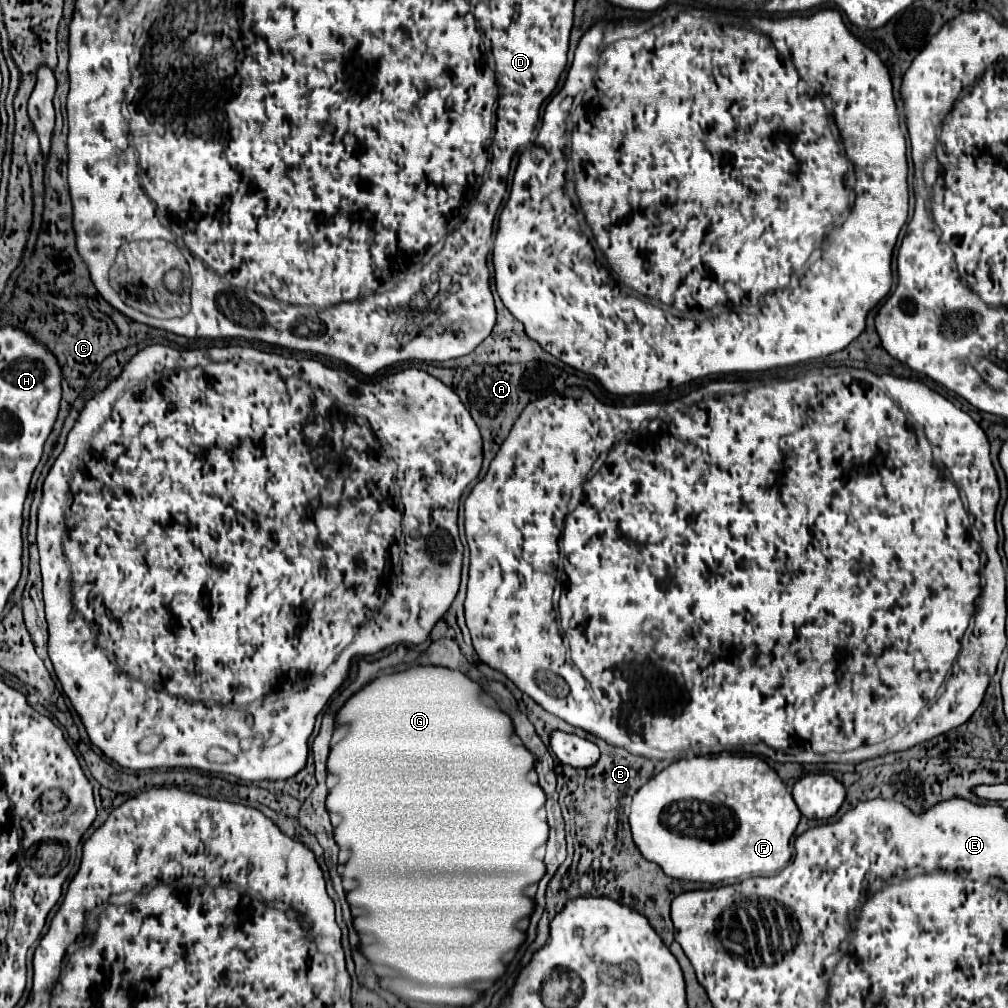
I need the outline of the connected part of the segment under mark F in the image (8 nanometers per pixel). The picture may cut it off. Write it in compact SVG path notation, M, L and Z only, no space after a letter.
M718 754L718 756L694 756L694 758L682 758L674 764L670 764L668 768L664 768L660 774L656 774L654 778L650 778L648 784L644 784L632 798L632 806L630 806L630 826L632 826L632 838L636 842L636 846L640 848L642 856L650 862L656 862L666 876L672 878L680 878L680 880L694 880L694 882L706 882L706 884L732 884L732 882L740 882L746 876L774 876L780 870L786 868L790 856L792 856L792 848L790 848L790 838L796 832L796 826L800 822L800 810L796 808L796 804L792 802L792 794L786 790L784 782L780 780L780 776L776 774L776 770L772 770L760 756L734 756L734 754Z

